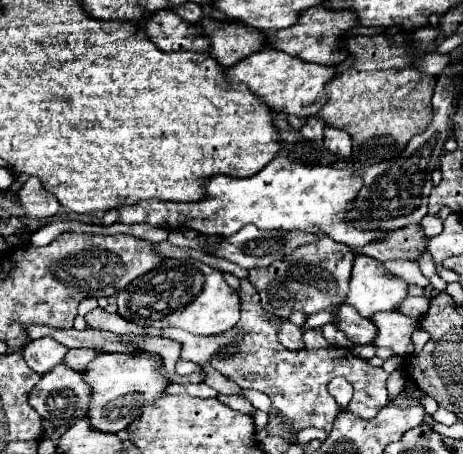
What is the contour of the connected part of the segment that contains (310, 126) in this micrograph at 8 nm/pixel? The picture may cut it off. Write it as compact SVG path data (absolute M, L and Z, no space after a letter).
M313 115L307 119L307 123L301 127L301 133L305 139L309 141L323 141L323 129L325 129L325 121L319 115Z

